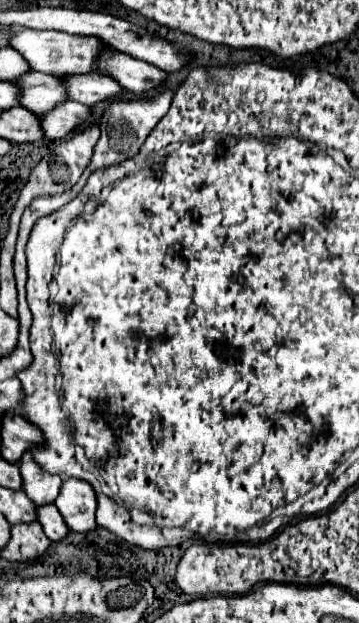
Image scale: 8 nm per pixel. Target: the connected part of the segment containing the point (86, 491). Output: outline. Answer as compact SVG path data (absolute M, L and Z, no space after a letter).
M67 478L55 500L55 506L71 530L87 532L97 528L97 494L89 482Z

